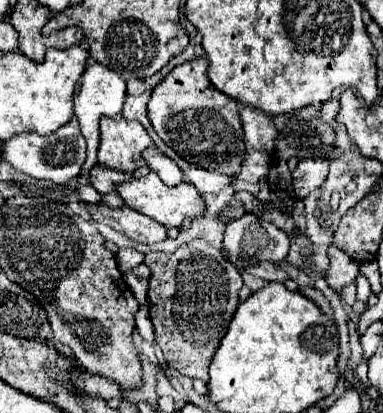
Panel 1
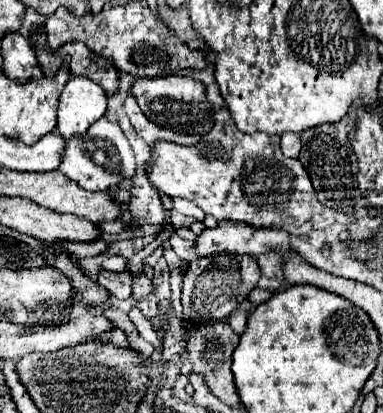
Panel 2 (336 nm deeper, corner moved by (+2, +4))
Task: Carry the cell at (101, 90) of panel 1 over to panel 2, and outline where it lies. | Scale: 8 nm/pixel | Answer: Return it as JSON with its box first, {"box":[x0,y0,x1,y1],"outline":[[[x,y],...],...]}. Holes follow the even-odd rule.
{"box":[58,76,108,138],"outline":[[[72,76],[62,90],[58,108],[58,132],[64,138],[84,134],[106,114],[108,94],[100,84],[84,76]]]}

